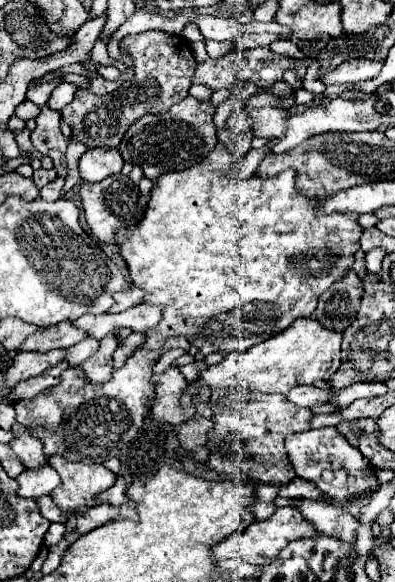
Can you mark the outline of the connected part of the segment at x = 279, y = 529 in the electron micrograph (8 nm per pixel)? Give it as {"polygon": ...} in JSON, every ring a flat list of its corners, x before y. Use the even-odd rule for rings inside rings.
{"polygon":[[286,506,286,508,278,508,268,520,262,522,254,522,248,528,234,532,232,536,228,536,226,540,222,540,220,544,216,544,212,548,212,554,216,558,240,558,248,564,268,564,268,560,274,560,278,556,278,552,282,550,282,546,286,546,288,542,296,540,296,538,308,538,308,536,316,536,316,526,312,526,312,522,302,520,300,510,296,510,294,506]]}

